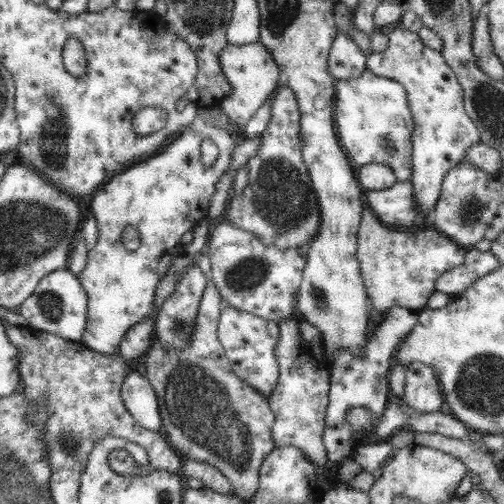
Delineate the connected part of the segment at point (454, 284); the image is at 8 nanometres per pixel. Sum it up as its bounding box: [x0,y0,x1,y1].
[435,248,499,295]

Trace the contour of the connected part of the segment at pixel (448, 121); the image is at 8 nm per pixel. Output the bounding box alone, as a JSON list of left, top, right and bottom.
[366,25,482,226]

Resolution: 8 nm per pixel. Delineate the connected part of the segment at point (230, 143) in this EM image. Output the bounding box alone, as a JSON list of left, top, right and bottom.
[77,114,237,356]

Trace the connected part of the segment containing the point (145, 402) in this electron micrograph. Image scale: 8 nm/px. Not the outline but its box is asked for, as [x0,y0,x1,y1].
[121,371,162,431]

